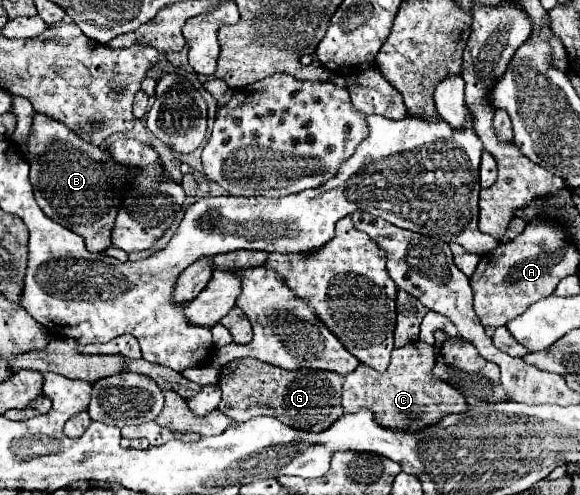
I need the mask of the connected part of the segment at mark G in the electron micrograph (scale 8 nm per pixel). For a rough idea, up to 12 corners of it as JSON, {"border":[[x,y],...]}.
{"border":[[250,357],[224,365],[218,409],[322,431],[344,413],[342,375]]}

